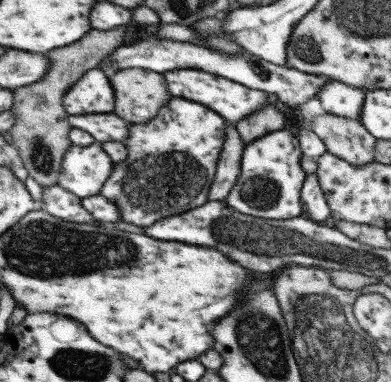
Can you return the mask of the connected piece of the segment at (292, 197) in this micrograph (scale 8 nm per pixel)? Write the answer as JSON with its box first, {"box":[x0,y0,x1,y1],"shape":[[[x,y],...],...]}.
{"box":[224,128,306,220],"shape":[[[283,128],[244,144],[239,177],[224,202],[231,209],[256,218],[285,220],[299,216],[300,190],[306,176],[299,167],[302,158],[297,137]]]}

